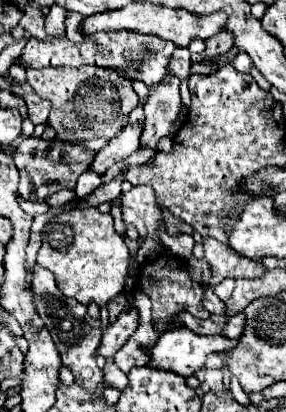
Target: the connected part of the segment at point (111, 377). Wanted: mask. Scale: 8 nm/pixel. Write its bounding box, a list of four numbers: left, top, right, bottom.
[103,363,127,391]

